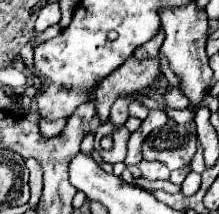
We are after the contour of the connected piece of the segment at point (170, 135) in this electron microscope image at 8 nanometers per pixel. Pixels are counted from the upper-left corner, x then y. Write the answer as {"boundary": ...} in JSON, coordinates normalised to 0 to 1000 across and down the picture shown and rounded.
{"boundary":[[[749,584],[731,603],[731,621],[676,631],[648,668],[648,734],[667,752],[749,752],[776,790],[868,771],[895,715],[895,640],[831,584]]]}

